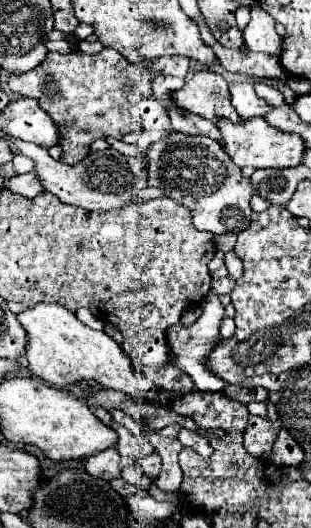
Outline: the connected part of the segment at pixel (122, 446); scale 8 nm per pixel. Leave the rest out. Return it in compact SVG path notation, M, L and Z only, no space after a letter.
M112 422L110 428L118 434L116 450L120 452L120 456L132 456L134 460L140 460L140 458L144 458L144 456L154 452L154 448L142 436L134 436L128 428L120 426L118 422Z

